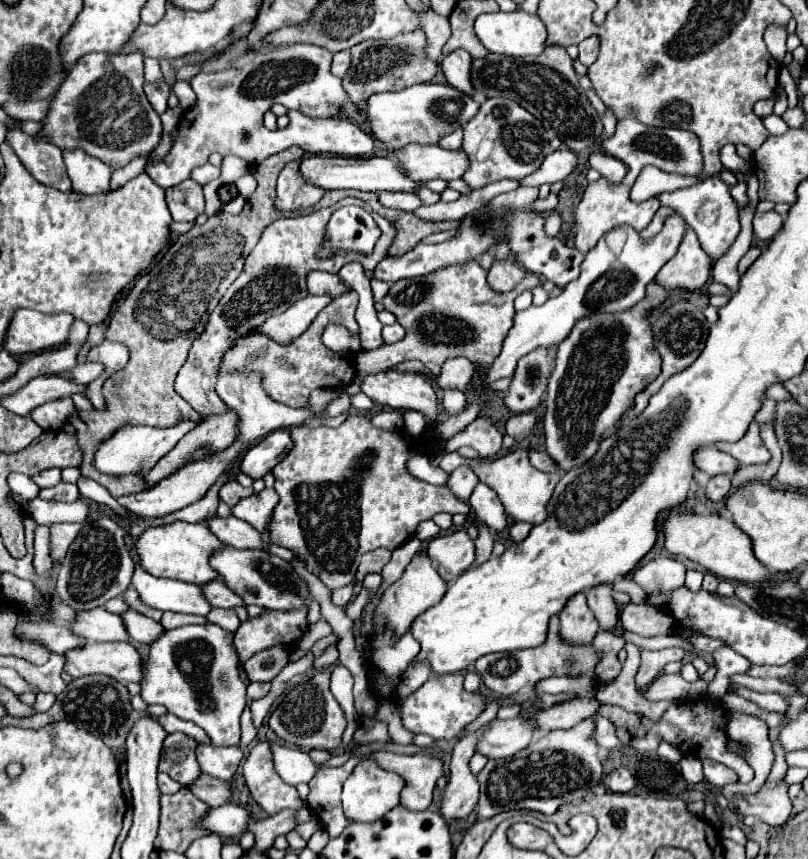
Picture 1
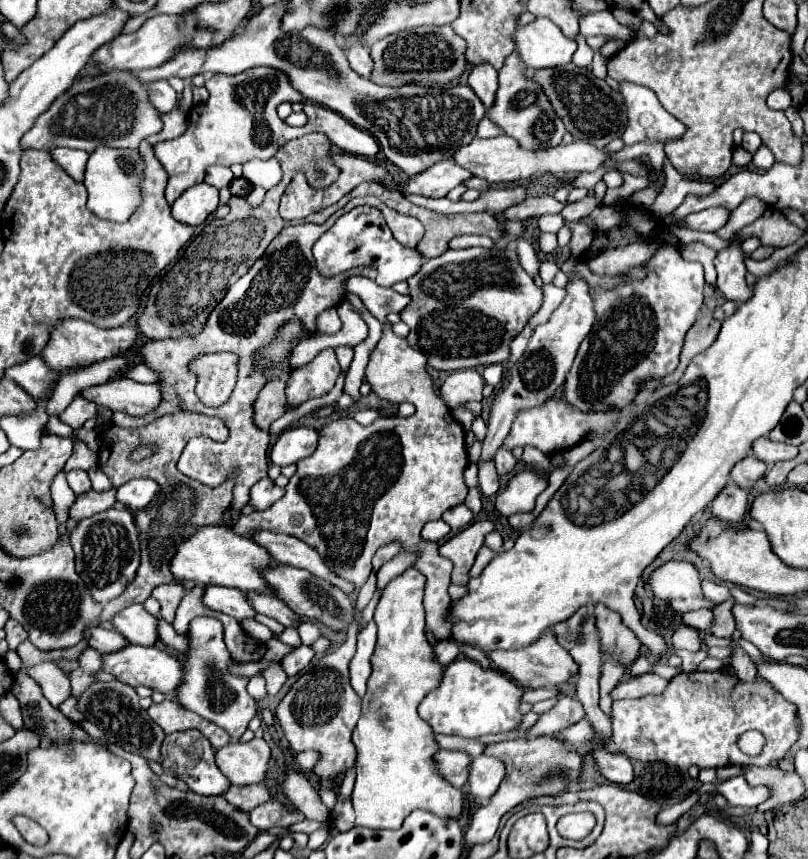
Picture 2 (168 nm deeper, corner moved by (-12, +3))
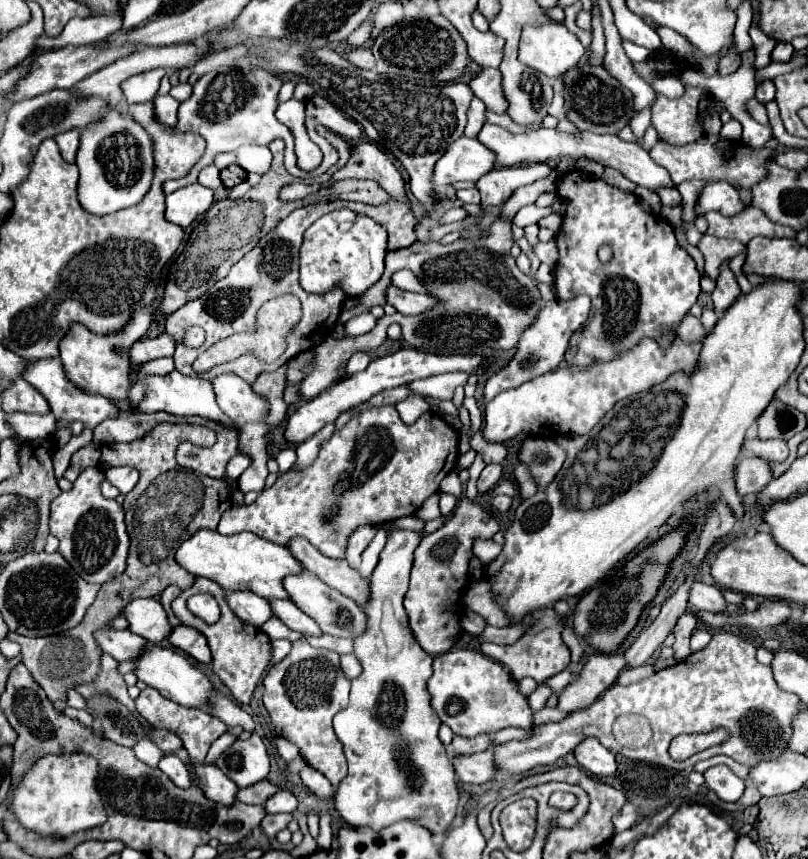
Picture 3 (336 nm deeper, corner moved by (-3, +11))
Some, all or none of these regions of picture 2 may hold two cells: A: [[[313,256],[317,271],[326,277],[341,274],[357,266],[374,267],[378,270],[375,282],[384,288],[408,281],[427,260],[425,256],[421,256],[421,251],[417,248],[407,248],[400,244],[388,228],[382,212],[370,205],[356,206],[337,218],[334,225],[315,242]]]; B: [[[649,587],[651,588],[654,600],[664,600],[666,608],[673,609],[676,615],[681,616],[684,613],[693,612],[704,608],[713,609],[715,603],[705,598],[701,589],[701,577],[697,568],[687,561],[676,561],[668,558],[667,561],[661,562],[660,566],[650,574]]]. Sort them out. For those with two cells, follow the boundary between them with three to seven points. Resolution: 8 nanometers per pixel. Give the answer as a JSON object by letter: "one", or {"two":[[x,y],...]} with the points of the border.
{"A":"one","B":"one"}

